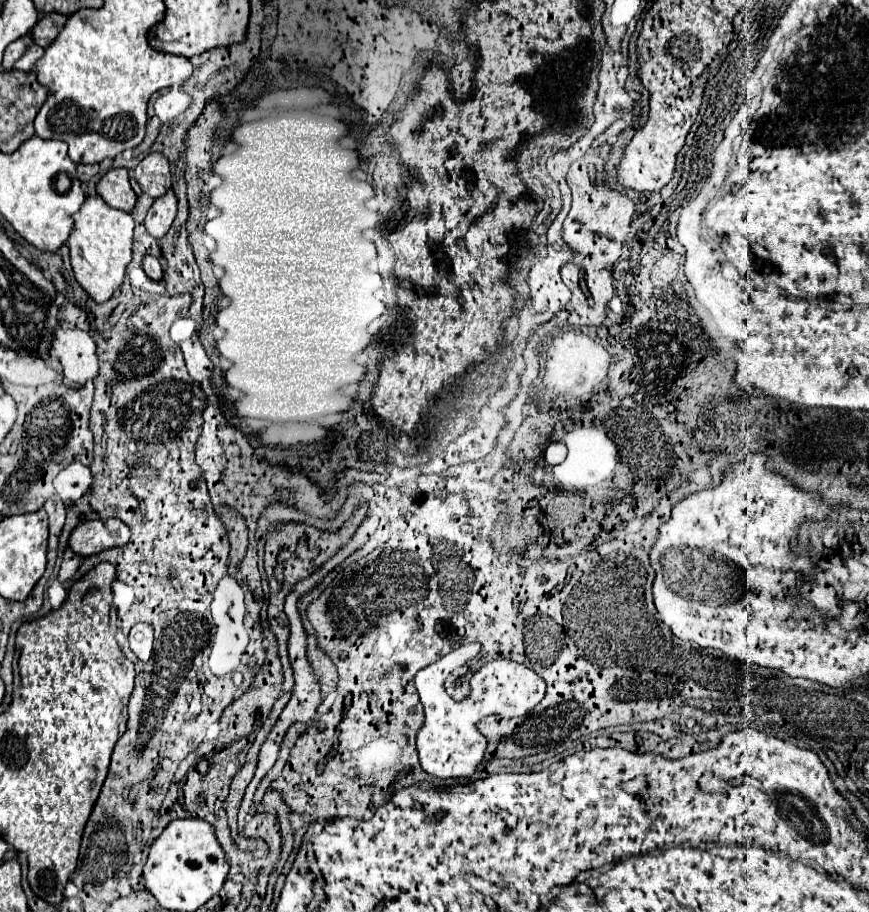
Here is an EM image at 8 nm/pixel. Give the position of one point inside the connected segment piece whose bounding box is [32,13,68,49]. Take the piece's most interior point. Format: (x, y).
(47, 29)

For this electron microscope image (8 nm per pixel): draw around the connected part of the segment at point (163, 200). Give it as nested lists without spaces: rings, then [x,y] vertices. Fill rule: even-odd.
[[[168,191],[166,195],[154,199],[154,205],[150,207],[146,221],[144,221],[148,233],[154,239],[162,239],[168,233],[168,229],[172,227],[176,213],[178,213],[178,203],[176,203],[174,191]]]

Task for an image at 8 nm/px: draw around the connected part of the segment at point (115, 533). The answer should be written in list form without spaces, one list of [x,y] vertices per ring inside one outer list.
[[[120,519],[84,521],[70,535],[70,549],[80,557],[90,557],[106,549],[122,547],[130,541],[132,533]]]

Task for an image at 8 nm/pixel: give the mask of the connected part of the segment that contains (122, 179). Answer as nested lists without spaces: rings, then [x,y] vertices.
[[[112,169],[110,173],[106,173],[100,179],[96,191],[110,207],[126,211],[126,213],[130,213],[134,209],[136,199],[138,199],[130,187],[126,169]]]

